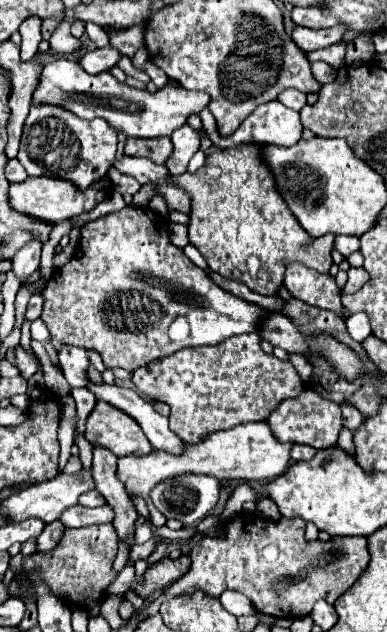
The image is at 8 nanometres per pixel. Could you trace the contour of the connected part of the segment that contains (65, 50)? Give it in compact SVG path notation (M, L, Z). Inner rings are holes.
M63 20L59 28L53 32L53 36L49 38L49 44L51 44L51 50L55 50L57 54L73 54L83 50L83 42L71 36L67 20Z

